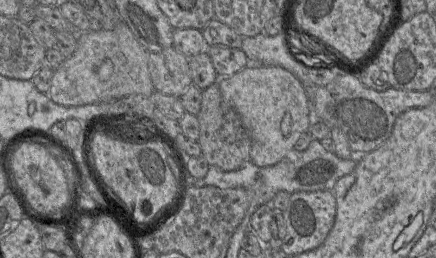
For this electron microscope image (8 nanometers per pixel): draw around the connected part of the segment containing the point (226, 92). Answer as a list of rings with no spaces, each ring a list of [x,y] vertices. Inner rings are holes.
[[[280,66],[245,67],[231,76],[219,78],[218,86],[222,97],[238,114],[251,140],[250,161],[258,167],[279,163],[294,149],[300,136],[309,131],[310,111],[306,92],[299,79]]]

